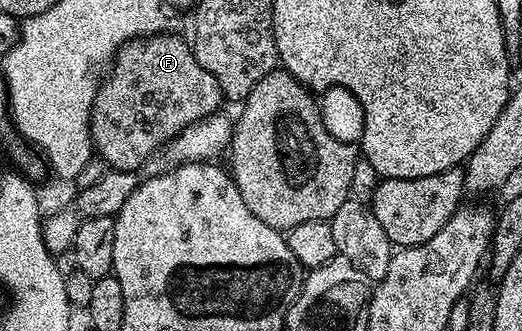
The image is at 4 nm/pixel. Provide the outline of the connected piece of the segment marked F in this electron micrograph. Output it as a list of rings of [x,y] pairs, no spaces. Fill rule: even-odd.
[[[167,35],[145,36],[122,44],[109,65],[111,73],[98,81],[91,107],[91,146],[108,169],[138,173],[163,145],[198,120],[216,115],[220,111],[219,104],[224,103],[217,78],[197,62],[194,47],[179,36]]]

